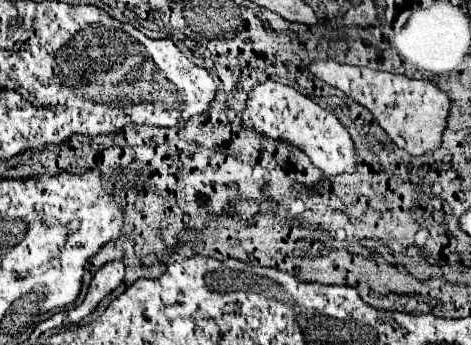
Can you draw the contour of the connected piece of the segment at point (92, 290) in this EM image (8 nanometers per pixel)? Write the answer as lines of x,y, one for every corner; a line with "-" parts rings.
111,261
111,263
103,265
103,267
95,273
95,277
93,277
93,281
91,281
91,285
89,285
89,291
87,291
83,303
65,313
63,325
77,323
77,321
81,321
83,317
87,317
89,313
93,313
95,307
97,307
97,303
99,303
103,297
107,297
107,295
121,283
123,275
125,275
125,265
123,265
121,261

